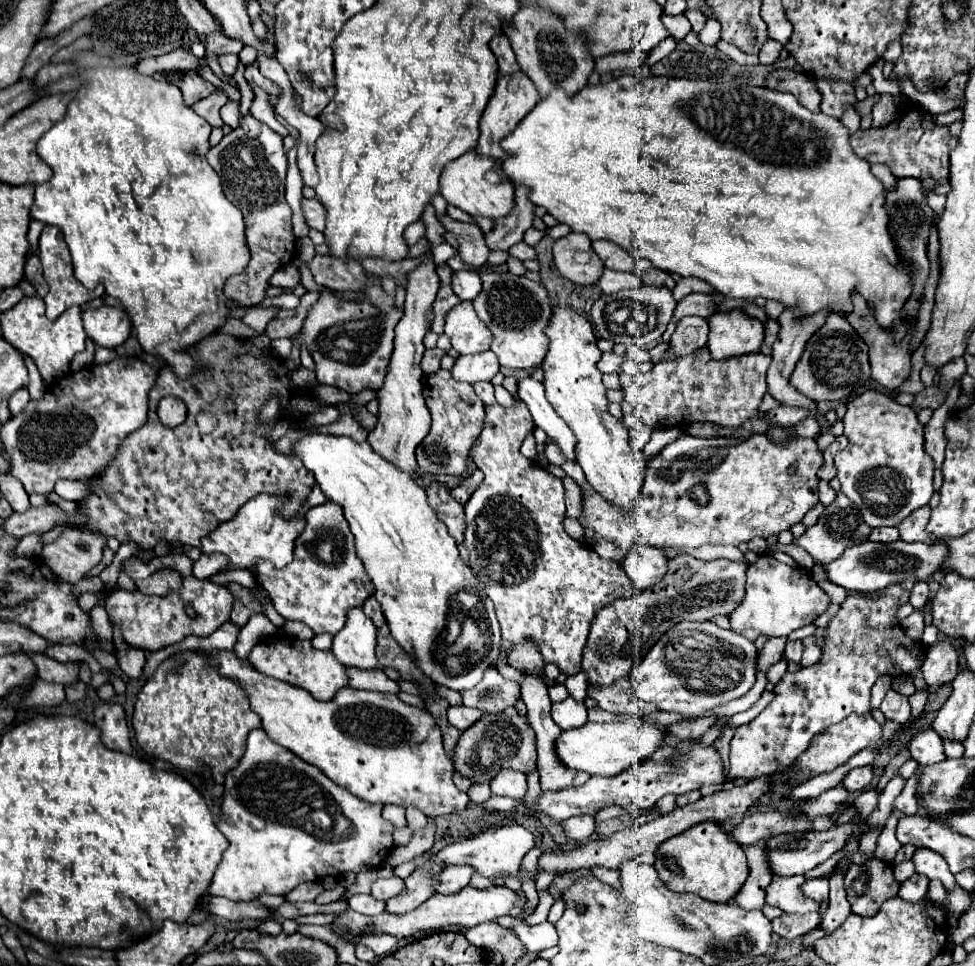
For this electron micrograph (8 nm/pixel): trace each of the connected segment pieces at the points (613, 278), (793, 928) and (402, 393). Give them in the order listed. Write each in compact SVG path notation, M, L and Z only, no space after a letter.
M604 269L602 277L598 279L596 283L602 293L606 295L614 295L622 289L632 289L632 287L638 287L640 285L640 279L636 273L620 273L620 271L612 271L612 269Z
M782 913L778 919L772 921L772 929L780 937L792 941L792 939L816 929L818 923L820 923L818 915L788 915L788 913Z
M428 259L422 263L418 269L414 269L408 275L408 285L406 285L406 305L404 305L404 317L396 325L396 339L394 339L394 353L390 357L388 373L384 379L384 385L376 391L376 399L380 403L380 413L378 413L378 423L374 431L368 433L368 443L372 449L394 463L396 467L402 467L414 477L416 469L416 457L414 451L422 443L422 439L430 431L430 411L426 407L426 399L423 395L422 369L420 361L424 355L424 337L428 333L430 321L428 313L432 311L436 293L438 293L440 279L436 275L434 261Z

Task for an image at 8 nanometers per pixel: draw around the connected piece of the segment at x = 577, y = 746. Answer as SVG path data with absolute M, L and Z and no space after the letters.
M630 717L626 721L612 721L612 723L588 721L578 729L564 731L556 739L556 753L566 767L582 769L590 775L612 777L622 771L628 771L630 767L634 767L634 763L650 759L650 755L666 743L666 737L668 727L658 723L646 723L642 721L642 717Z

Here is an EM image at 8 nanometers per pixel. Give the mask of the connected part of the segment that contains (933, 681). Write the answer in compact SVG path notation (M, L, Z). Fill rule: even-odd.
M936 643L928 649L922 675L928 687L940 687L952 683L958 673L958 651L950 643Z

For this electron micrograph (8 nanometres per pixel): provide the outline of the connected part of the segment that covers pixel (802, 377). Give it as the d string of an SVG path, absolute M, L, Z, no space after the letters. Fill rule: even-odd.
M832 313L806 343L802 359L796 363L796 369L790 375L790 385L808 399L814 399L818 403L848 397L852 391L860 389L866 379L870 379L866 343L862 343L862 337L856 335L854 327L850 327L844 315Z

